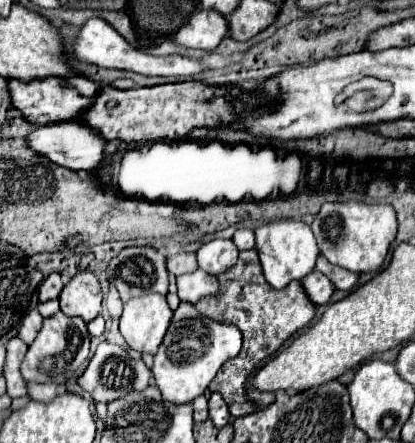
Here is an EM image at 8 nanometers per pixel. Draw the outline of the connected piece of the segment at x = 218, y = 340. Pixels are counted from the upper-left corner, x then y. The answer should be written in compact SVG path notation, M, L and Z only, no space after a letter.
M182 301L180 307L174 311L168 333L154 355L152 375L156 379L156 387L160 389L164 401L172 403L190 403L198 395L202 395L218 369L232 357L240 353L242 347L242 333L236 325L226 325L212 321L196 311L192 303Z

